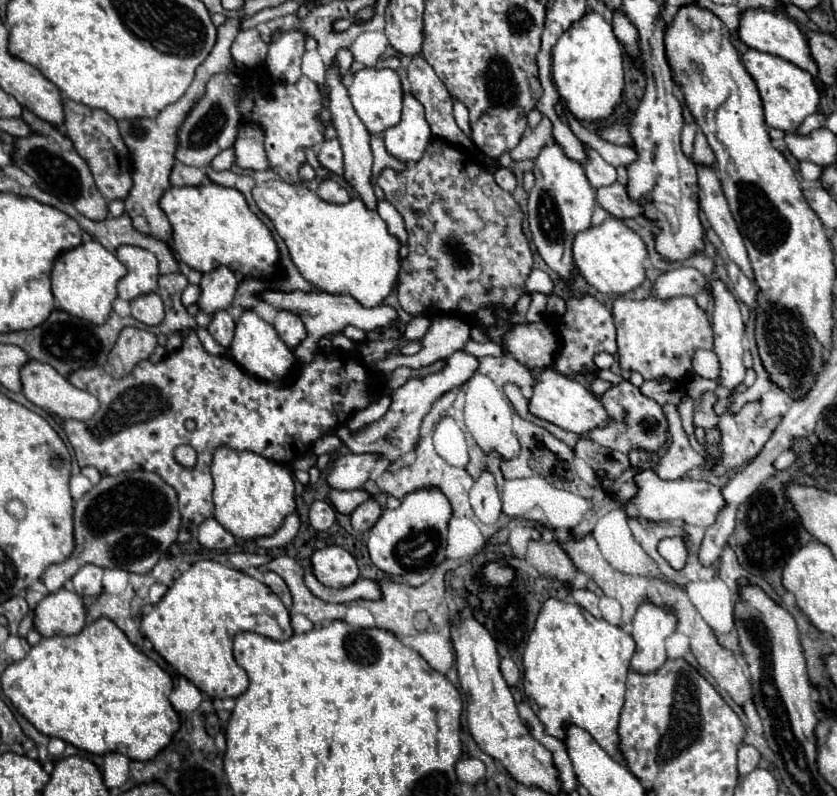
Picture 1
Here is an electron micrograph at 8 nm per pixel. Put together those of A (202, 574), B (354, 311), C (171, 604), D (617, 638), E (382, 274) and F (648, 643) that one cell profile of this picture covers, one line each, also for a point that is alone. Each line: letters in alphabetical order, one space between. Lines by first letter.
A C
B
D
E
F

